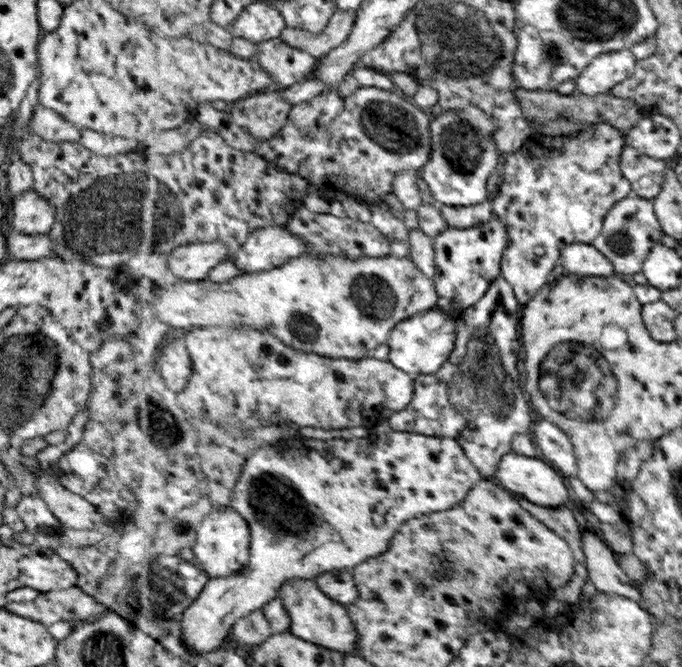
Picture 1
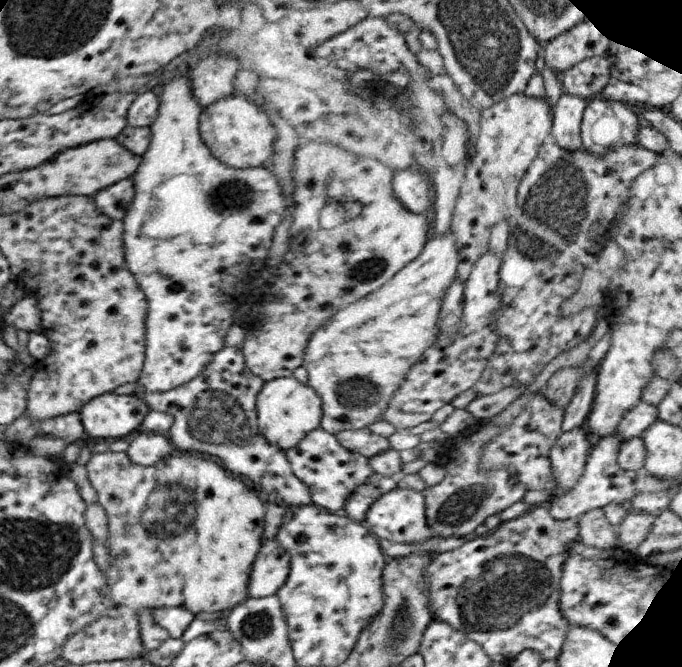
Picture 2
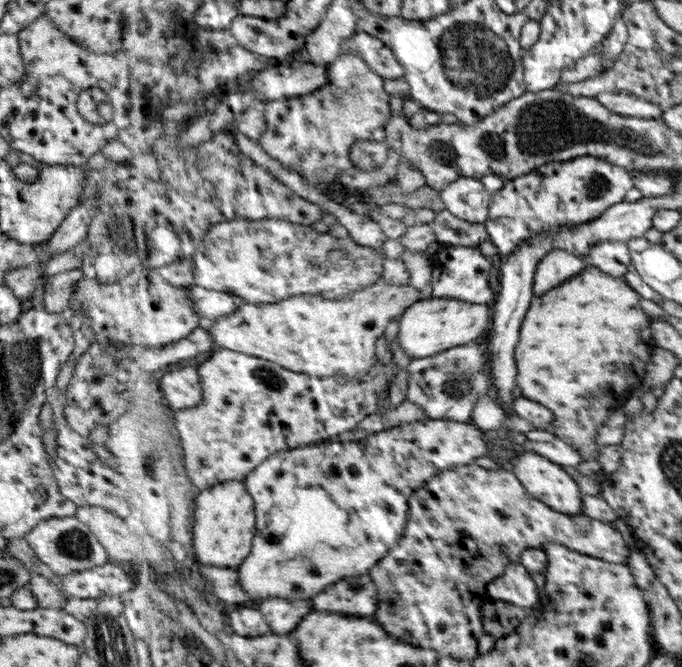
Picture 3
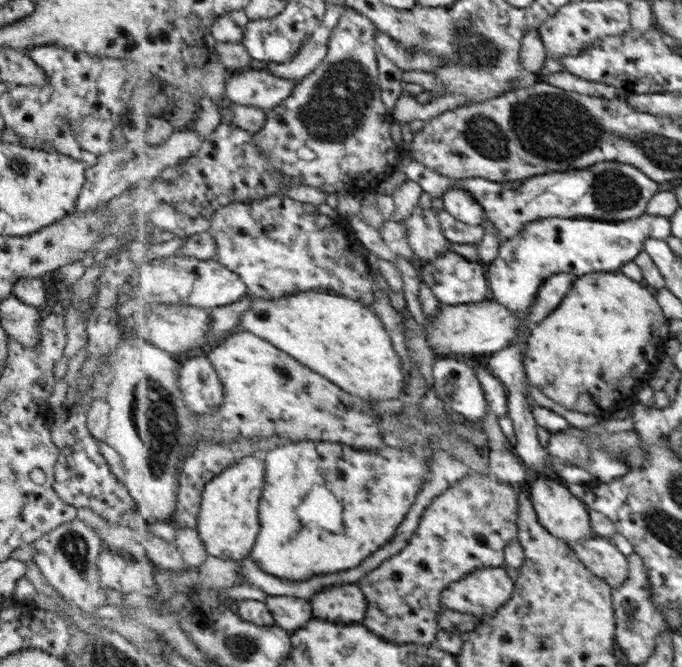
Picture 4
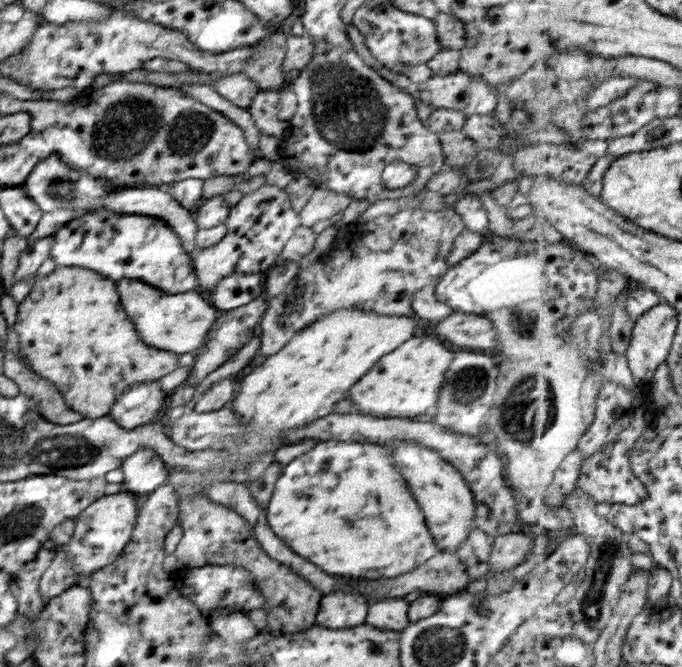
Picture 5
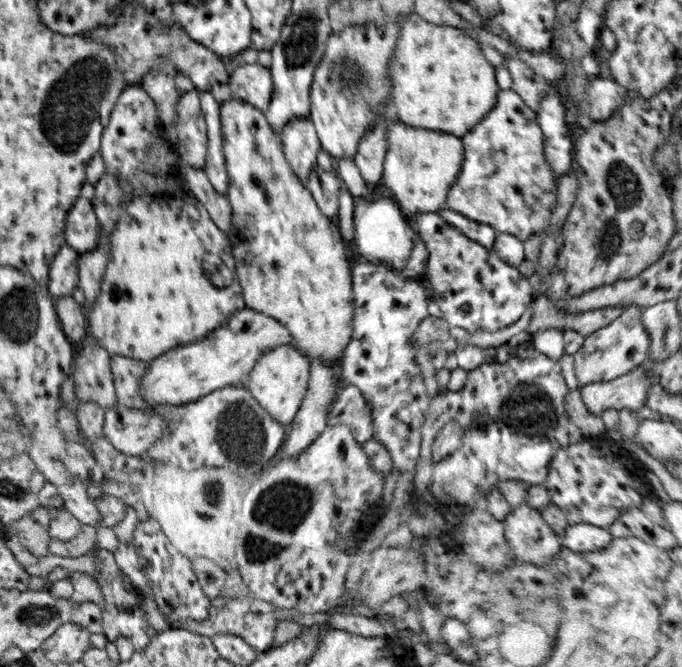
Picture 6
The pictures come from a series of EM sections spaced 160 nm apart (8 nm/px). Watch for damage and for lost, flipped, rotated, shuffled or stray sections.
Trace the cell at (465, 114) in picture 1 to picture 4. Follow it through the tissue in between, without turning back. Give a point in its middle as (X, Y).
(458, 202)

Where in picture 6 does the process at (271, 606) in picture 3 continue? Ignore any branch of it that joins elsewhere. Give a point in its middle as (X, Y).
(63, 272)

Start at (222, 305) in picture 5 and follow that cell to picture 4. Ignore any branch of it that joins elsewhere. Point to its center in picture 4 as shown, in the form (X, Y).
(456, 281)

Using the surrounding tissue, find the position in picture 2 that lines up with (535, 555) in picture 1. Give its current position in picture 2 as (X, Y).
(63, 372)

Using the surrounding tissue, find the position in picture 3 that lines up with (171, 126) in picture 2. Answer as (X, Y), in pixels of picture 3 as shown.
(249, 597)

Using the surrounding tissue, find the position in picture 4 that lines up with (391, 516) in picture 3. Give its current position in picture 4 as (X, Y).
(390, 520)

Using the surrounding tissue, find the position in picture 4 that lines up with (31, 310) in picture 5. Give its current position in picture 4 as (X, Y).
(650, 310)

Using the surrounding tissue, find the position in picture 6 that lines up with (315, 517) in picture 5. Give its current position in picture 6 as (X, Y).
(181, 252)

